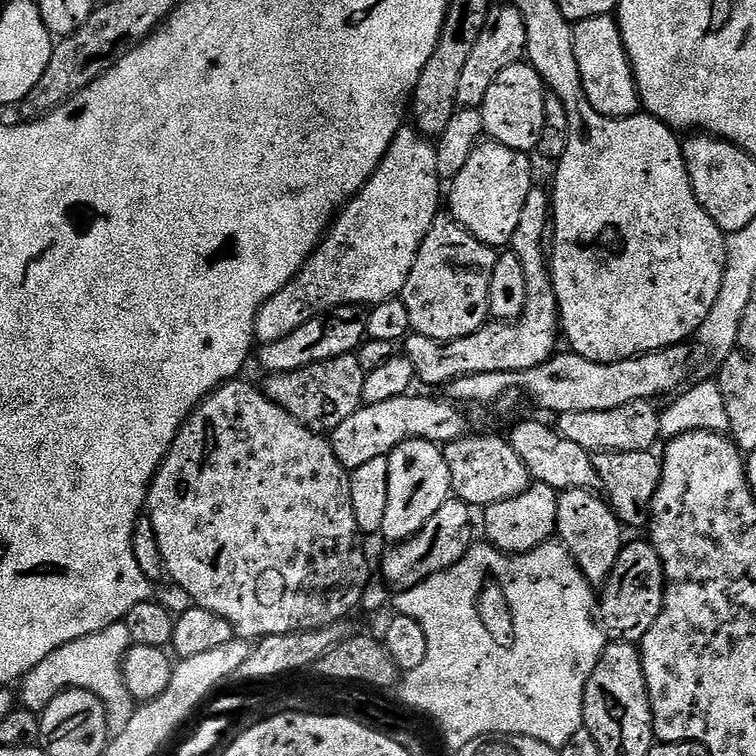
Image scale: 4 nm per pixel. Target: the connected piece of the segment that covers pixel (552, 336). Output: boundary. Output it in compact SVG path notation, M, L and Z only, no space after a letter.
M534 186L526 194L522 215L518 217L518 230L510 251L522 262L526 270L526 306L517 320L489 322L466 338L458 338L449 344L442 344L434 338L408 334L404 340L403 355L408 356L416 371L417 381L436 388L446 386L452 380L474 374L494 374L495 372L521 372L534 366L542 366L557 351L556 336L561 335L558 298L554 294L552 269L549 257L544 256L541 247L542 234L550 225L552 198L547 187Z

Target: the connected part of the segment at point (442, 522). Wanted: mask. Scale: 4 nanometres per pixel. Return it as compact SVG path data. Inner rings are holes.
M450 498L441 508L434 513L434 518L418 530L409 540L401 540L393 543L392 548L384 556L384 561L380 564L380 572L384 575L384 580L390 587L396 588L397 593L410 590L426 578L434 574L444 572L450 566L454 566L467 554L468 549L474 543L472 537L472 515L473 509L460 500Z

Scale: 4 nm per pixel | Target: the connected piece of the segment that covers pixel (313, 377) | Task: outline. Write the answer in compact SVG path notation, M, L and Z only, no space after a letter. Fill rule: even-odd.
M356 355L330 358L326 362L307 364L298 370L274 372L262 384L262 390L274 403L282 406L300 424L312 432L331 434L335 428L342 426L350 414L362 406L362 386L365 373L358 366Z

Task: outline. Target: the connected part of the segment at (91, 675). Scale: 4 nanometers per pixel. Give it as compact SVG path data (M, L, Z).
M121 622L106 626L106 630L98 630L98 634L86 634L86 638L74 638L74 642L66 642L66 646L58 646L58 650L54 650L54 654L42 658L42 662L38 662L38 666L34 666L34 670L30 670L24 675L24 679L19 681L19 703L27 711L39 714L44 711L46 706L50 706L50 702L58 693L67 692L69 688L86 690L97 696L106 710L106 726L109 737L122 734L122 729L129 724L130 718L134 718L138 707L137 700L132 697L130 690L126 690L126 682L122 678L122 662L132 645L130 630L126 630L126 626Z

